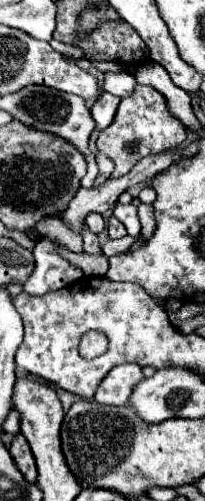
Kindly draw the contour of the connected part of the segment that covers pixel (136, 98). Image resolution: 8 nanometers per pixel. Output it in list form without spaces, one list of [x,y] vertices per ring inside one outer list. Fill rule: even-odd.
[[[138,85],[138,91],[134,95],[122,99],[114,123],[104,129],[98,137],[98,151],[110,157],[116,163],[116,169],[112,177],[122,177],[126,171],[130,171],[140,159],[168,151],[170,147],[180,145],[186,139],[186,127],[168,111],[166,99],[150,85]],[[124,167],[124,169],[120,169]]]

